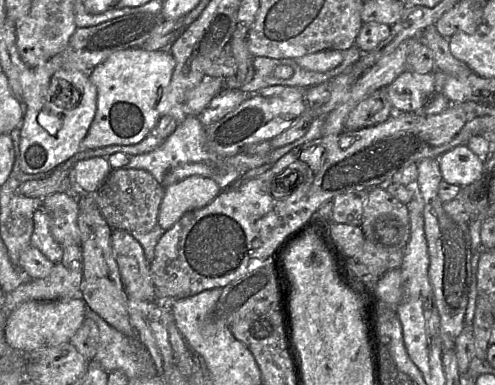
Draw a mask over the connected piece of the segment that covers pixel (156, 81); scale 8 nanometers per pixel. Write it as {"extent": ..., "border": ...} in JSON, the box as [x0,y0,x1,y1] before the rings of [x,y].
{"extent":[81,47,187,150],"border":[[[142,47],[127,48],[112,53],[90,73],[90,79],[97,90],[97,106],[94,119],[81,142],[81,150],[98,149],[113,145],[136,145],[149,136],[163,116],[173,117],[181,123],[187,115],[185,103],[169,101],[169,87],[175,67],[175,60],[169,49],[149,51]]]}

